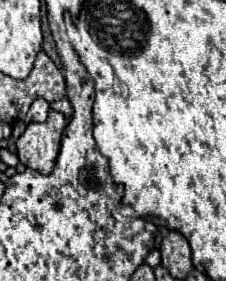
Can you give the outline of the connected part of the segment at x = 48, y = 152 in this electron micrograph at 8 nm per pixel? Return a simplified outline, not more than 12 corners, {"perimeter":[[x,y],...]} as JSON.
{"perimeter":[[65,116],[27,124],[17,140],[21,164],[51,174]]}

